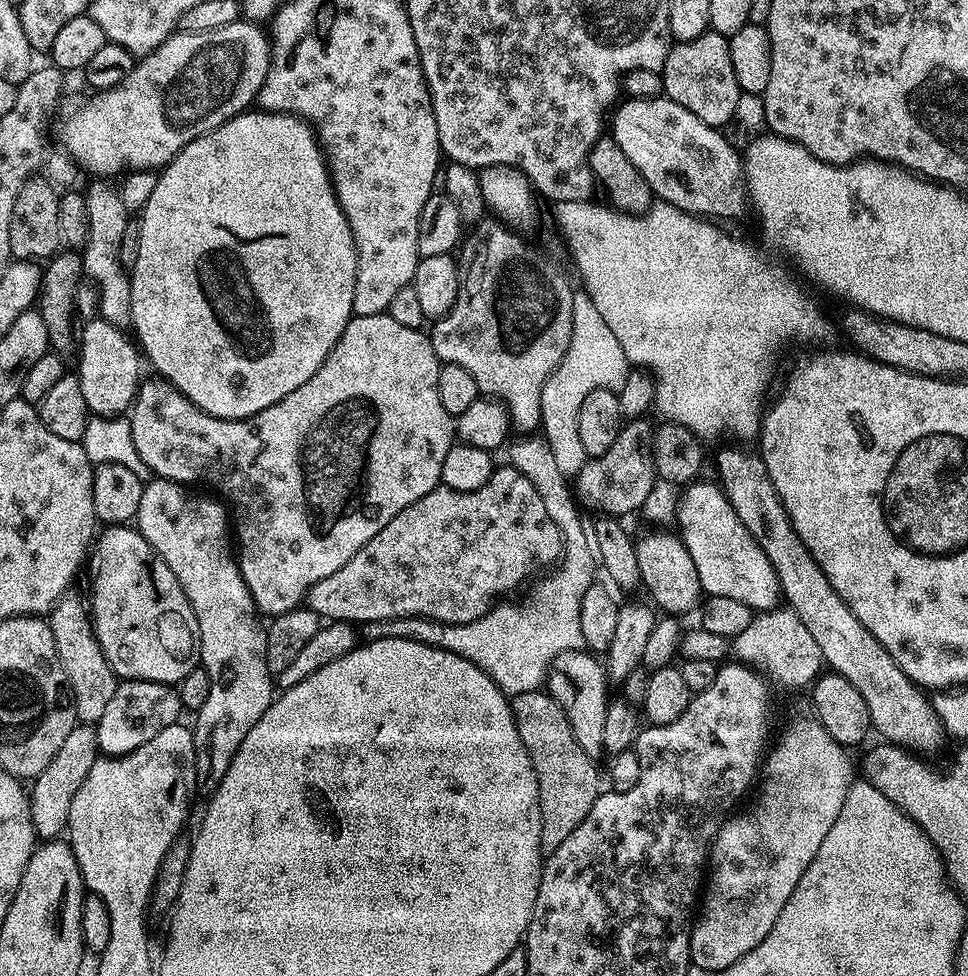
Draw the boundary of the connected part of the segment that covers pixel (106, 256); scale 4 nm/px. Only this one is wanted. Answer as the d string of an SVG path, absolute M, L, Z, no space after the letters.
M93 179L93 184L84 192L84 205L88 219L88 235L82 245L84 276L96 283L100 291L100 312L103 319L124 326L132 319L132 281L129 273L120 265L122 234L130 221L130 213L122 206L122 198L107 179Z

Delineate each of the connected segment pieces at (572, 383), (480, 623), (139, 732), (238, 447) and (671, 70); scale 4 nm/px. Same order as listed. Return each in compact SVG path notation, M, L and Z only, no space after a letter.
M583 288L575 289L572 293L571 318L570 346L562 362L544 383L540 415L541 433L550 443L557 467L561 468L562 474L569 480L579 477L582 466L587 464L589 459L578 431L578 415L583 399L596 389L611 388L612 391L618 392L630 371L628 359L618 343L618 338L611 332L601 311Z
M564 552L562 559L559 561L558 569L560 570L555 574L554 578L540 588L540 601L536 604L536 609L532 608L518 608L514 604L504 604L508 602L499 603L494 606L491 611L486 613L482 618L478 618L474 622L466 622L465 624L443 624L440 620L425 620L422 616L403 616L397 620L375 620L369 624L361 624L358 628L358 636L361 641L367 642L369 640L381 640L382 638L406 638L407 640L421 640L424 644L429 644L435 648L441 648L447 652L458 654L462 658L466 658L470 662L474 662L474 666L478 666L482 671L487 674L496 685L502 689L509 697L517 696L523 692L535 692L545 683L548 669L551 668L554 658L558 658L558 654L563 652L575 652L584 648L584 639L582 638L582 622L580 621L580 611L576 609L576 592L582 594L584 588L584 552Z
M125 680L117 683L114 698L110 698L102 718L94 725L100 752L105 756L124 756L138 750L142 742L150 742L154 734L162 734L166 726L177 723L181 719L180 714L180 694L173 685L145 680Z
M383 312L373 316L353 315L346 330L342 330L338 342L330 350L326 362L322 362L322 366L310 379L302 382L298 390L290 390L286 398L274 402L274 406L266 406L266 410L248 416L245 420L223 420L206 414L163 378L141 379L136 400L130 409L134 450L138 450L142 462L150 466L153 477L172 480L185 486L209 484L214 491L221 492L216 494L223 497L230 509L230 524L234 529L234 544L238 549L242 578L254 598L257 609L265 617L268 615L268 618L275 618L301 607L312 587L322 582L322 578L330 578L334 570L342 570L342 566L346 566L346 562L350 562L350 558L354 558L354 554L358 554L358 550L362 550L362 546L366 546L366 542L370 542L370 538L374 538L374 534L378 534L378 530L382 530L382 526L386 526L386 522L394 518L394 514L418 502L418 498L430 494L430 490L434 490L440 484L446 450L450 450L457 439L454 417L446 414L442 401L438 399L438 374L441 363L442 361L436 357L431 335L427 331L402 326Z
M711 30L703 32L693 40L681 40L673 43L662 69L664 77L663 95L686 106L690 114L702 118L712 128L723 129L738 106L740 87L738 78L734 78L734 66L730 62L728 37Z

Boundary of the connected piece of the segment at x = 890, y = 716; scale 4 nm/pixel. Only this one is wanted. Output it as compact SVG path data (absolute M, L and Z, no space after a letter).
M724 448L716 456L716 472L720 475L718 483L730 506L734 506L734 514L742 518L742 526L750 530L754 542L758 542L766 558L770 558L770 566L774 566L780 594L787 607L802 620L811 637L818 642L824 664L846 678L846 682L862 694L872 719L872 728L880 731L887 743L898 744L917 754L928 754L931 748L938 747L944 740L941 713L932 709L921 689L901 670L898 662L886 654L882 642L878 642L878 638L874 638L874 634L854 618L854 610L842 602L838 590L830 586L826 574L822 574L822 566L814 562L810 550L806 550L806 542L798 538L798 530L794 530L786 514L786 506L778 498L774 482L770 482L764 459L755 451Z

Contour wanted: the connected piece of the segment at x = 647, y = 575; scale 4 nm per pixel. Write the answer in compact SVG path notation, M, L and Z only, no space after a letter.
M675 531L648 532L645 536L637 535L635 541L640 583L645 589L648 587L652 595L651 603L664 614L681 614L690 611L692 607L695 609L702 600L698 569L694 566L694 558L690 558L690 550L686 550L679 535Z

